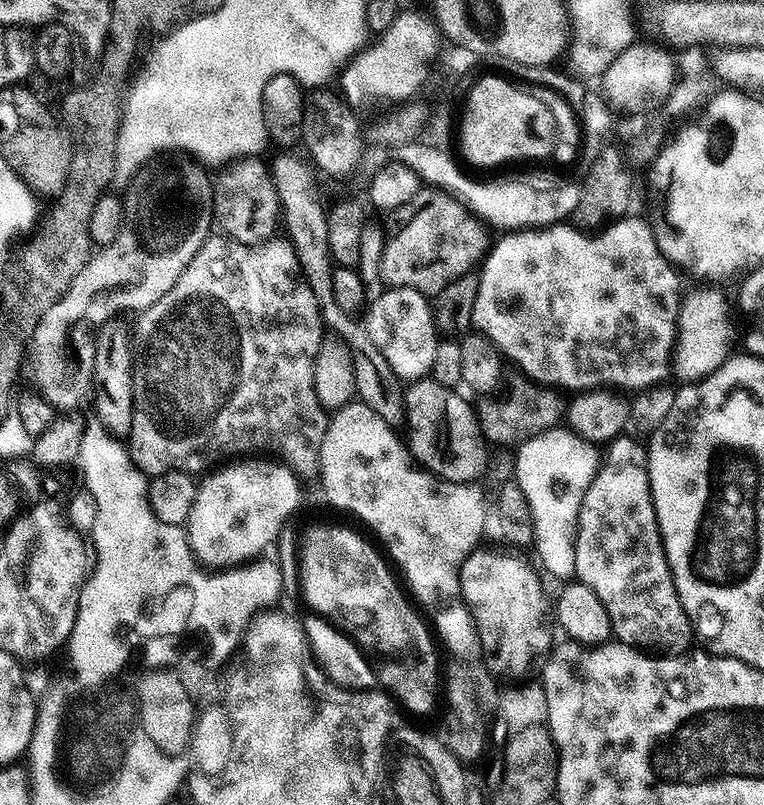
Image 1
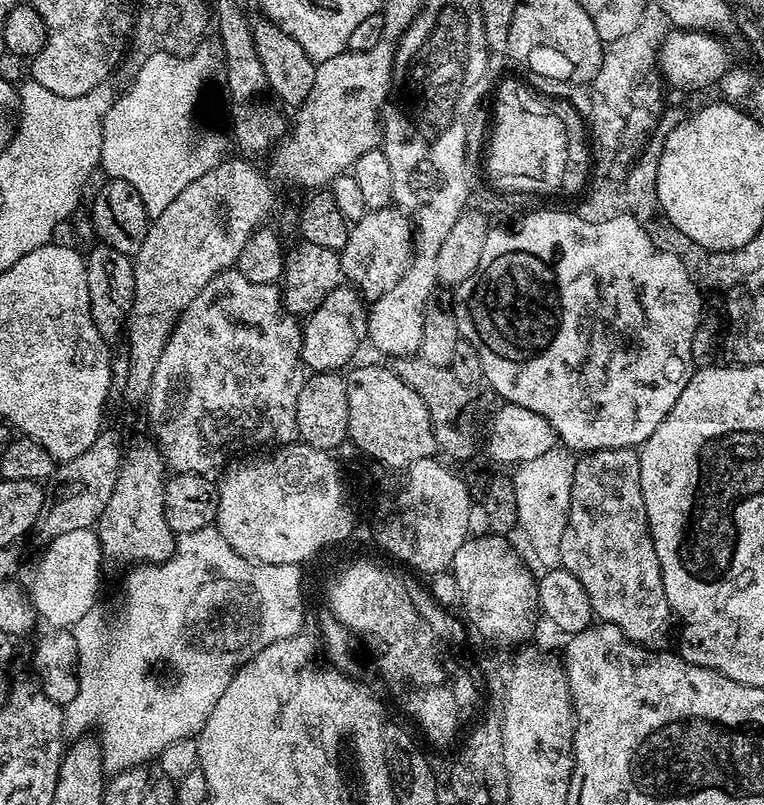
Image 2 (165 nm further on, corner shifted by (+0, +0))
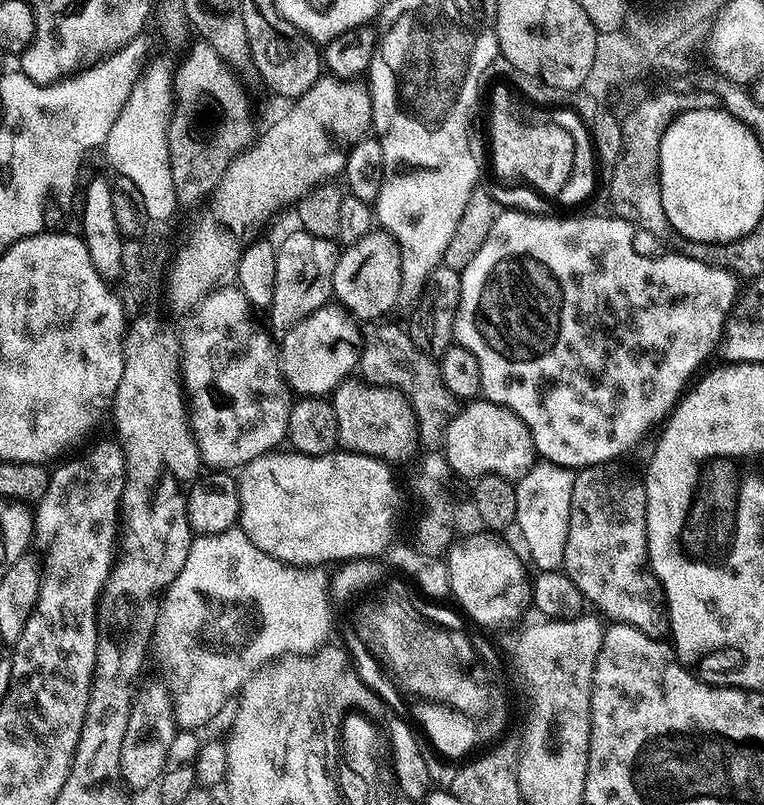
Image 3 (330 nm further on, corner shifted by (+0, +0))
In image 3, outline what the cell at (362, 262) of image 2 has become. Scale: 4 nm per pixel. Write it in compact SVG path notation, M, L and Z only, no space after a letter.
M373 230L337 255L332 295L335 303L357 321L376 322L387 317L388 308L402 296L401 282L402 262L396 241L383 230Z

